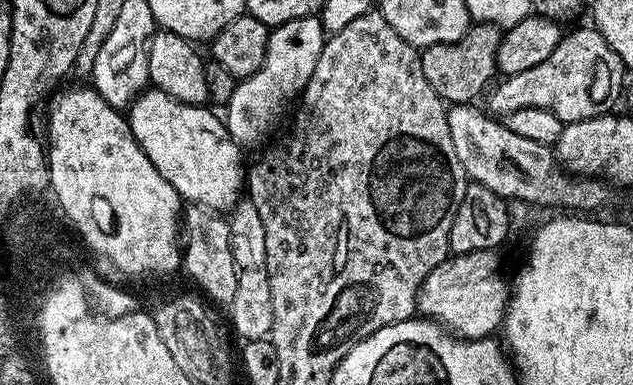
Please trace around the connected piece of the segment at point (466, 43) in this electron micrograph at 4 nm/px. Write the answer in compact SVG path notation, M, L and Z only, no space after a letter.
M475 22L467 29L465 36L461 36L461 40L426 47L419 56L421 72L425 72L425 80L429 80L433 92L437 92L444 103L474 103L475 97L492 85L491 77L496 77L497 48L502 39L503 30L500 27L492 22Z

